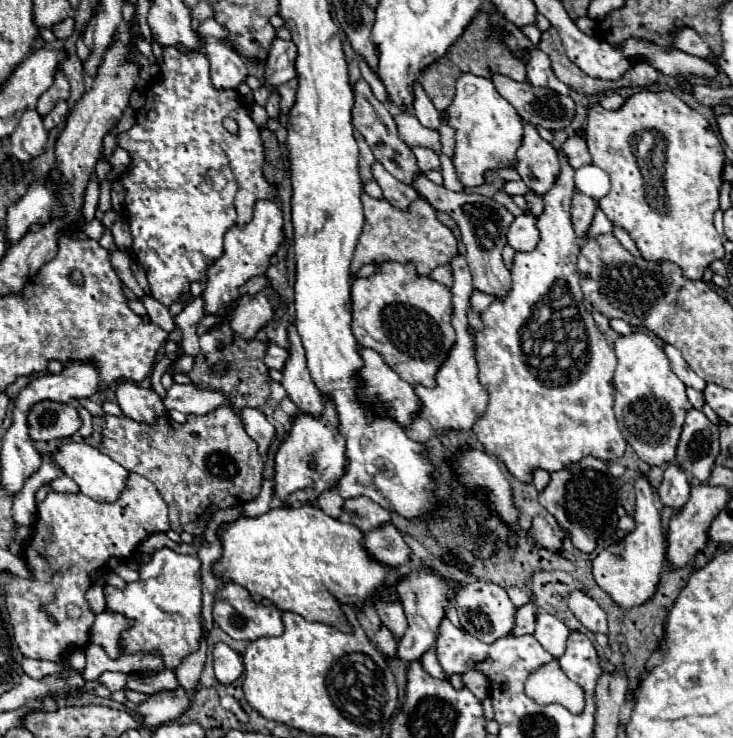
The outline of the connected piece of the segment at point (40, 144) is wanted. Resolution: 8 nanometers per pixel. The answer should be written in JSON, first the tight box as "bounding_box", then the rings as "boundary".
{"bounding_box":[10,109,46,161],"boundary":[[[36,109],[24,111],[16,131],[10,135],[12,149],[10,153],[20,161],[30,161],[46,149],[46,129],[42,125],[42,117]]]}

